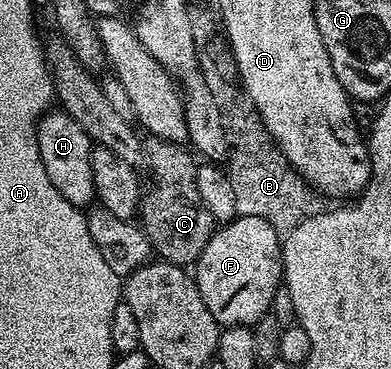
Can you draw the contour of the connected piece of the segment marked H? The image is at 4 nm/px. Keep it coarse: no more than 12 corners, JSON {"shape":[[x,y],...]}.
{"shape":[[65,111],[38,123],[44,173],[64,201],[96,199],[92,136]]}

